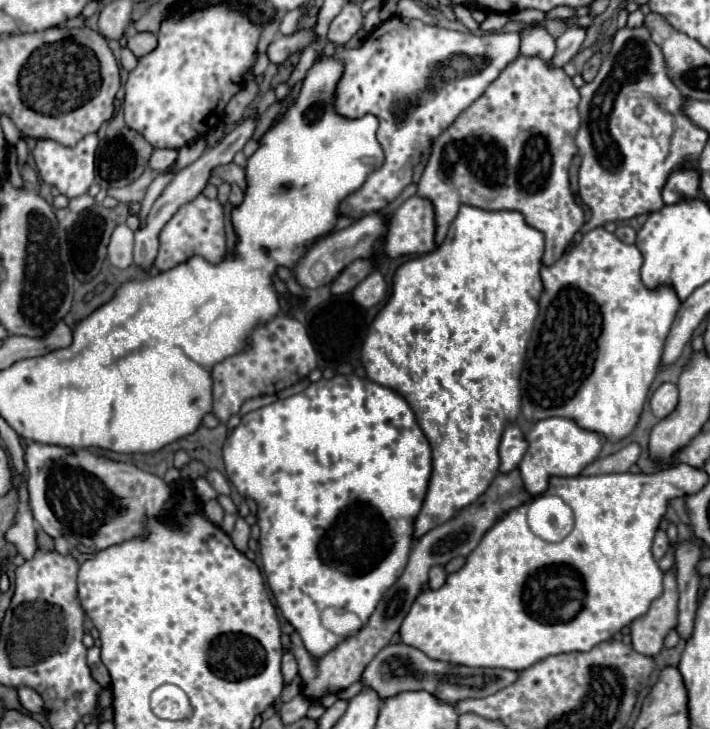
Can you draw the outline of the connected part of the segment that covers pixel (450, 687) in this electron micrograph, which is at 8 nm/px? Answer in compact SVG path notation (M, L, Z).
M394 643L386 645L364 669L362 679L368 687L376 687L380 691L380 697L392 697L400 691L416 691L416 689L426 689L428 693L436 695L438 699L456 705L460 699L468 697L488 697L504 687L508 683L516 681L518 671L508 671L508 669L472 669L464 665L454 665L454 663L444 663L430 659L426 653L422 653L416 647L404 645L404 643Z

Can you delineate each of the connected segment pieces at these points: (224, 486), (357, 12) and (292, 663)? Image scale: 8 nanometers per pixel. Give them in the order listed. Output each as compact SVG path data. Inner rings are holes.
M210 469L210 471L206 473L206 481L208 481L218 493L222 493L222 495L230 495L230 485L228 485L226 477L224 477L220 471Z
M346 3L344 9L332 19L328 29L328 41L334 45L346 45L362 29L364 13L358 3Z
M288 651L288 653L284 653L284 657L282 657L282 675L284 675L284 683L288 685L288 683L296 677L296 673L298 673L296 659L294 659L294 655Z

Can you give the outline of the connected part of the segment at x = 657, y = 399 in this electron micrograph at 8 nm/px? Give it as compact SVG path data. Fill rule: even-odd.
M662 383L654 395L650 397L650 407L652 407L652 413L658 417L658 419L664 419L668 413L674 411L678 403L678 389L674 383Z

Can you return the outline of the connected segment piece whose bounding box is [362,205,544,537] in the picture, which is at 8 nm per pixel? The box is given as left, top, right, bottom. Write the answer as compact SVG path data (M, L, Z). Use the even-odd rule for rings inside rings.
M462 205L456 219L450 223L450 229L442 245L438 245L432 253L404 261L396 269L394 281L392 281L392 295L386 301L386 305L378 311L378 315L374 317L370 325L370 331L362 345L362 365L366 369L368 379L400 393L406 399L406 403L412 407L416 421L422 427L432 447L432 479L430 479L424 507L416 519L416 537L424 535L424 531L430 531L432 527L438 527L440 523L444 523L444 519L450 519L460 507L466 507L468 503L472 503L476 495L486 491L488 483L498 473L498 467L500 467L498 445L500 445L504 427L506 423L510 423L512 419L518 419L520 415L520 383L518 381L520 381L520 371L522 371L524 357L526 357L526 345L528 345L528 339L534 327L534 319L538 315L538 301L542 295L542 279L540 279L542 255L544 255L544 233L530 227L524 221L524 215L520 211L486 211L480 207Z

